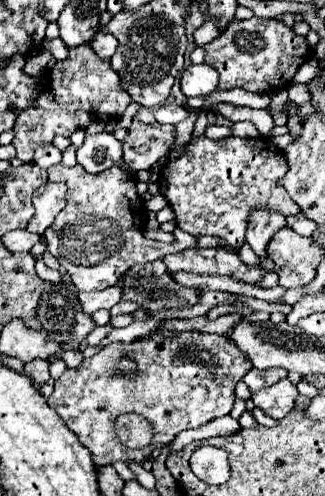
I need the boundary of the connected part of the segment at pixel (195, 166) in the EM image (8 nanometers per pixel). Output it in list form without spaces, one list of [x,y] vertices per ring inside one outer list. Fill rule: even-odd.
[[[201,137],[199,141],[191,143],[187,151],[179,159],[171,159],[163,171],[161,171],[161,193],[167,197],[171,209],[175,211],[177,227],[185,233],[191,233],[195,237],[211,235],[225,239],[233,249],[239,249],[245,243],[245,227],[247,217],[255,209],[271,209],[281,215],[297,215],[301,209],[299,205],[289,197],[285,187],[279,185],[279,181],[285,177],[289,165],[285,165],[283,151],[265,137],[255,139],[241,139],[241,137],[225,137],[219,141],[211,141],[207,137]]]

